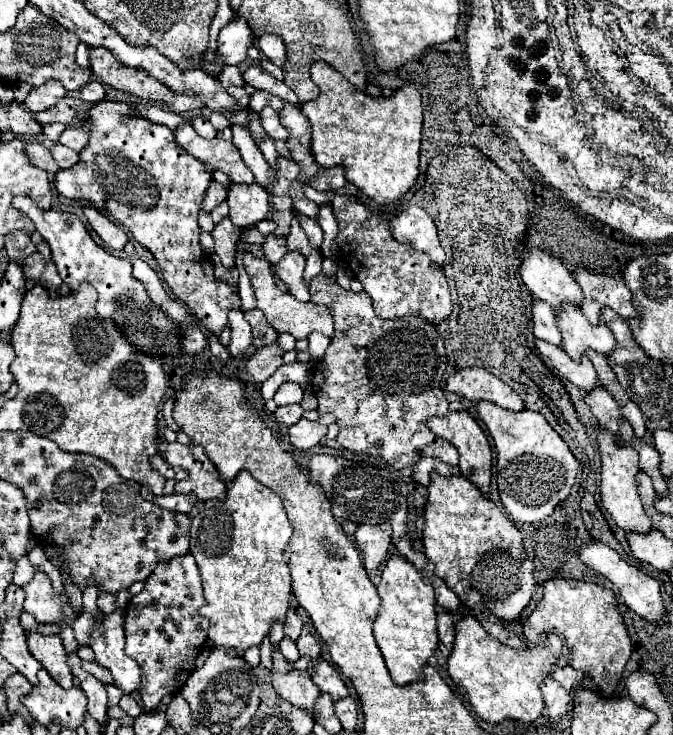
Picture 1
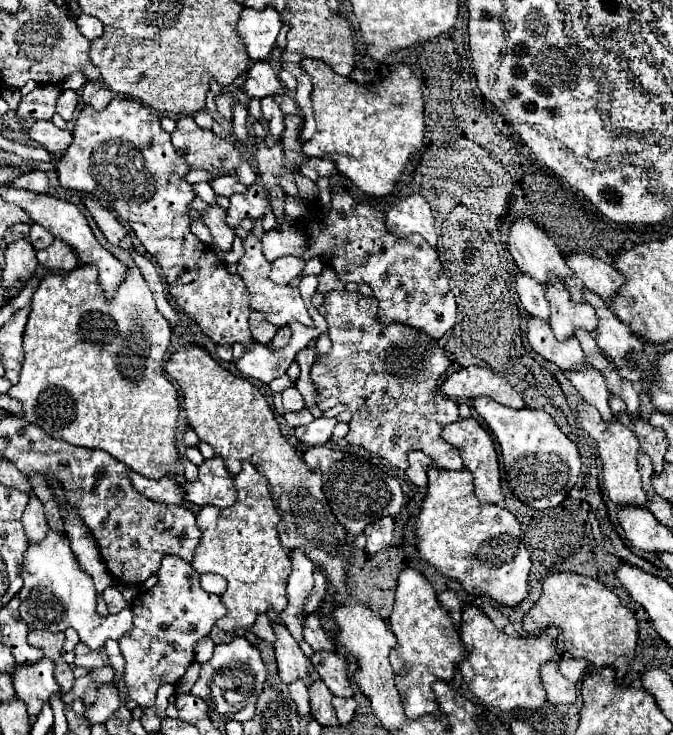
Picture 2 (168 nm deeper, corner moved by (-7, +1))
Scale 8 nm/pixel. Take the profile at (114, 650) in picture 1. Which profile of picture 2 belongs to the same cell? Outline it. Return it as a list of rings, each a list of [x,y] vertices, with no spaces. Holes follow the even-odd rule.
[[[47,530],[45,538],[41,542],[29,542],[27,552],[23,556],[23,588],[17,594],[21,600],[19,612],[29,626],[29,630],[43,628],[49,632],[63,632],[67,628],[73,628],[77,632],[81,642],[85,642],[91,648],[101,648],[105,640],[113,638],[119,640],[127,630],[133,626],[133,612],[131,608],[125,608],[121,614],[109,614],[99,616],[95,612],[95,588],[87,572],[79,568],[79,562],[75,560],[75,554],[71,552],[67,544],[67,536],[57,530]]]

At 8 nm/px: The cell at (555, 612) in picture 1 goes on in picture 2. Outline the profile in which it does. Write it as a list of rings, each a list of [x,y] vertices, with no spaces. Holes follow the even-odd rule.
[[[557,572],[545,578],[541,598],[523,618],[523,630],[527,634],[539,634],[547,626],[557,626],[563,630],[565,650],[571,652],[573,658],[585,658],[597,668],[615,666],[620,680],[635,656],[637,620],[633,612],[627,610],[621,600],[599,580],[575,572]]]

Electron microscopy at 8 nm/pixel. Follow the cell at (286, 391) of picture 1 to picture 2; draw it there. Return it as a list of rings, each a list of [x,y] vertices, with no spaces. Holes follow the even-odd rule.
[[[291,386],[283,392],[283,406],[285,406],[287,412],[299,412],[299,410],[305,408],[303,396],[299,394],[299,390],[295,386]]]

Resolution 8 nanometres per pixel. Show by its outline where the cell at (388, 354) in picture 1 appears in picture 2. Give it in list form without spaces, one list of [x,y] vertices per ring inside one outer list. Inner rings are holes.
[[[329,292],[325,294],[325,304],[319,308],[319,314],[327,320],[329,336],[331,336],[331,350],[323,356],[317,356],[311,366],[311,380],[317,390],[317,406],[321,410],[333,408],[335,404],[347,404],[347,410],[353,414],[349,422],[347,442],[353,446],[361,446],[393,466],[405,470],[407,452],[421,450],[435,460],[439,468],[445,470],[461,470],[463,462],[459,450],[447,444],[441,438],[441,430],[447,424],[459,420],[457,402],[439,394],[439,384],[445,380],[445,372],[449,368],[449,358],[445,356],[443,348],[423,332],[407,328],[403,324],[379,324],[377,320],[377,300],[367,298],[359,292]]]

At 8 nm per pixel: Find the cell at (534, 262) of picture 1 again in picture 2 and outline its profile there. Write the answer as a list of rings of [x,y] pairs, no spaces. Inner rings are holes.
[[[515,218],[507,234],[507,248],[521,272],[541,284],[547,284],[549,274],[561,280],[571,276],[571,268],[565,264],[555,242],[529,218]]]

